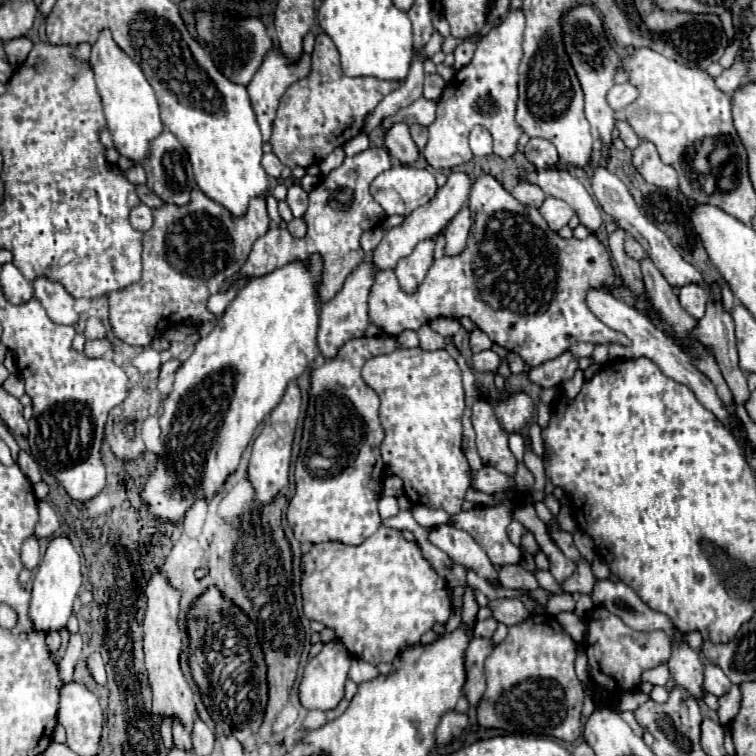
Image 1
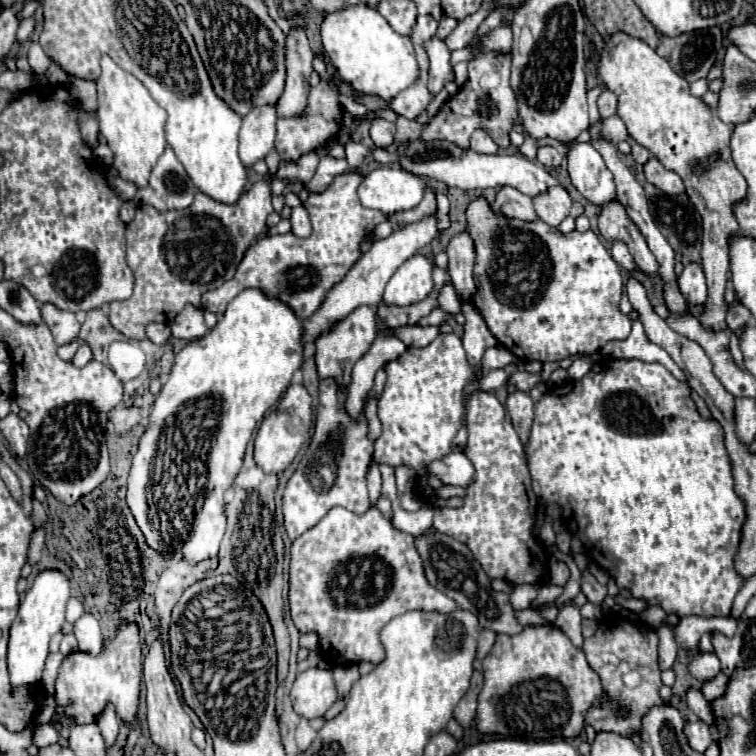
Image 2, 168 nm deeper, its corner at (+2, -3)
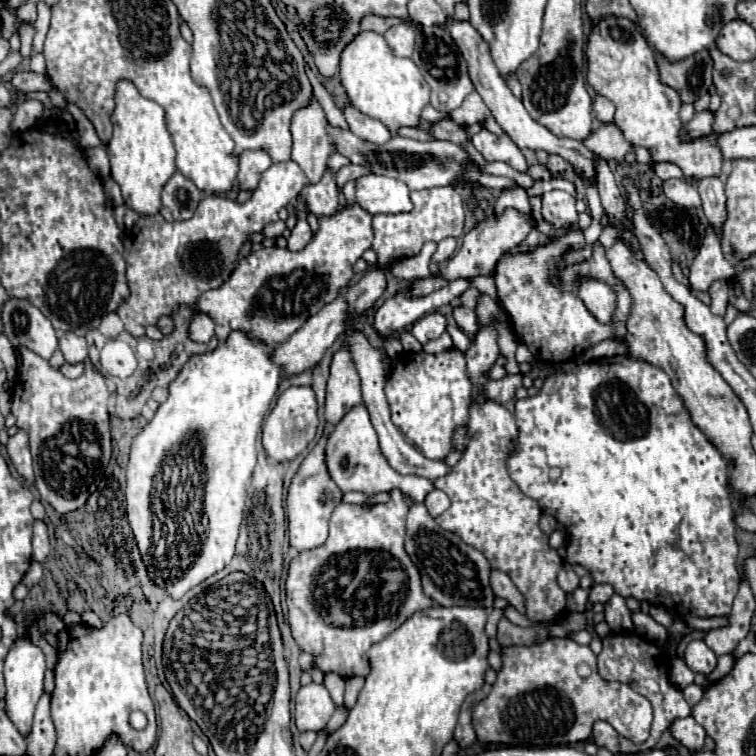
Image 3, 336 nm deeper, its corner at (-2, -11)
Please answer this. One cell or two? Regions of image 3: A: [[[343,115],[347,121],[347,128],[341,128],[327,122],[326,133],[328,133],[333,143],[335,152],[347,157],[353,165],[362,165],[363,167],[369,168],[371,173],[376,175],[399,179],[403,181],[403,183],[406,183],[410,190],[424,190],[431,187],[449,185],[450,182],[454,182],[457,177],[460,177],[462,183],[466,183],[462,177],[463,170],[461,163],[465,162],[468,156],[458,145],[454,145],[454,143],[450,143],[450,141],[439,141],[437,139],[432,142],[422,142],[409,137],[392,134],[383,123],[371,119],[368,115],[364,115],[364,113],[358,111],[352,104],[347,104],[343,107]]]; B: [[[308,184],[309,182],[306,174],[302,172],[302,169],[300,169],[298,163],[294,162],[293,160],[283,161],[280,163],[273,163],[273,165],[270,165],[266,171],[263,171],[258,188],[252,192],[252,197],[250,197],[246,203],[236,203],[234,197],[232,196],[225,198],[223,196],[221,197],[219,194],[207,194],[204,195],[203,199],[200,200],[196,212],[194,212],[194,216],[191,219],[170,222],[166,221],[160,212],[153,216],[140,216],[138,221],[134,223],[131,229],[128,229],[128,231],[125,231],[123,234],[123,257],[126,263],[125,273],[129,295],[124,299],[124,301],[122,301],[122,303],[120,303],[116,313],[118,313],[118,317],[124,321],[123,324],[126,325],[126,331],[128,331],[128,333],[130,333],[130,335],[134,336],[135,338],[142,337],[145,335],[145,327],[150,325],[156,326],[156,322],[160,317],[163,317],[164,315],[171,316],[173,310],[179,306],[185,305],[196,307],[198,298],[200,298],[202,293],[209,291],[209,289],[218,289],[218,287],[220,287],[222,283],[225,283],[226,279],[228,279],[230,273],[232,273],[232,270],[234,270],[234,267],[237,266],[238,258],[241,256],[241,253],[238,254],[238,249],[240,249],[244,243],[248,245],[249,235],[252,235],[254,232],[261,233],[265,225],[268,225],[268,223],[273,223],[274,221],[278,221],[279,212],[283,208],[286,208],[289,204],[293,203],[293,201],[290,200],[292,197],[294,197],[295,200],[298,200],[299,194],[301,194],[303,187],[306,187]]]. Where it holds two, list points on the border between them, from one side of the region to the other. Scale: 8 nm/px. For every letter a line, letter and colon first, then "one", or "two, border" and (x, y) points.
A: two, border (347, 128), (356, 135), (376, 144), (381, 144), (393, 136)
B: one

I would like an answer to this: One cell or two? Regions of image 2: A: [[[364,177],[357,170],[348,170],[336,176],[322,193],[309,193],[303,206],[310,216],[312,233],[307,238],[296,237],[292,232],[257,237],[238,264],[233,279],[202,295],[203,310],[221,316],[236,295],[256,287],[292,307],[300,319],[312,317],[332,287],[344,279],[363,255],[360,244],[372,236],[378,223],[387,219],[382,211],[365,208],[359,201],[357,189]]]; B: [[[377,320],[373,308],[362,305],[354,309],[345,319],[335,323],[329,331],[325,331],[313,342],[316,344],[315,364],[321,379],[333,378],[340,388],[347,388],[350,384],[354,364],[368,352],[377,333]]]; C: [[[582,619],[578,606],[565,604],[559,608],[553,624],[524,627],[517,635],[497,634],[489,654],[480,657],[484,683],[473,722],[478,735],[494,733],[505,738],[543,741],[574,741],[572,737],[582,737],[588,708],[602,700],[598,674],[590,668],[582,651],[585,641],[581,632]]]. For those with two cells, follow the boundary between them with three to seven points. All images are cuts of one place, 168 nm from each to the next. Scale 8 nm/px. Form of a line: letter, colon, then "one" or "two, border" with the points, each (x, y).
A: one
B: one
C: two, border (552, 624), (555, 624), (581, 650)

